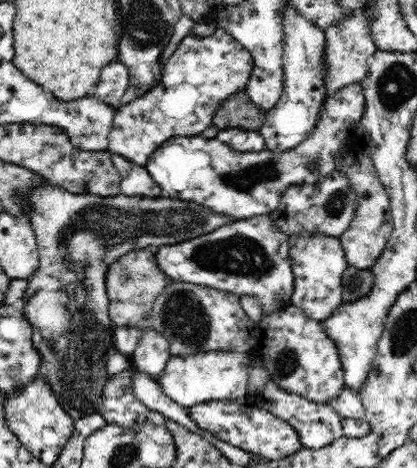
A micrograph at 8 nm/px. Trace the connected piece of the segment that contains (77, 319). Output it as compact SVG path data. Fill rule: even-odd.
M38 185L32 191L20 191L18 200L24 202L24 217L30 220L40 246L40 261L36 274L26 281L30 297L25 303L24 315L32 324L33 345L40 353L42 363L38 375L52 386L63 409L76 421L98 413L102 389L112 375L131 366L130 359L114 351L113 333L117 326L109 315L107 271L112 262L126 253L140 248L176 245L203 236L234 219L192 201L161 197L116 195L100 197L91 193L70 193L56 185ZM112 349L113 354L108 354Z

